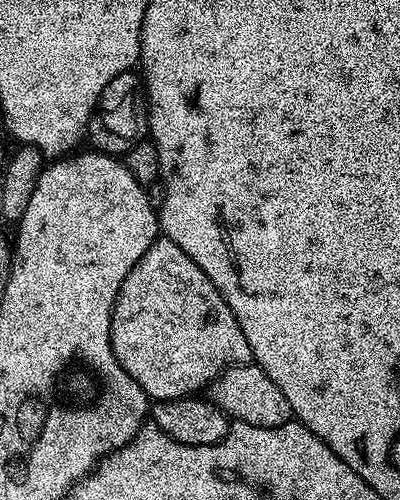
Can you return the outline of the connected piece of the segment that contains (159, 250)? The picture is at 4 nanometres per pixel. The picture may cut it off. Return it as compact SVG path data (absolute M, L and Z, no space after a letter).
M158 238L151 246L147 246L147 252L143 254L143 258L139 258L139 262L135 262L135 266L131 266L131 274L127 274L127 278L123 278L123 286L119 286L119 294L115 298L115 306L111 314L109 342L119 366L123 370L127 370L127 374L132 380L139 382L141 389L153 402L192 397L201 392L200 388L206 389L211 385L225 369L237 364L253 363L251 346L247 346L247 338L243 338L243 330L239 326L235 314L231 314L231 306L227 306L223 294L219 294L219 290L215 290L215 282L211 282L211 278L207 278L207 274L203 274L203 270L199 270L199 266L195 266L195 262L191 262L191 258L187 258L187 254L183 254L183 250L179 250L179 246L175 246L175 242L164 238Z

